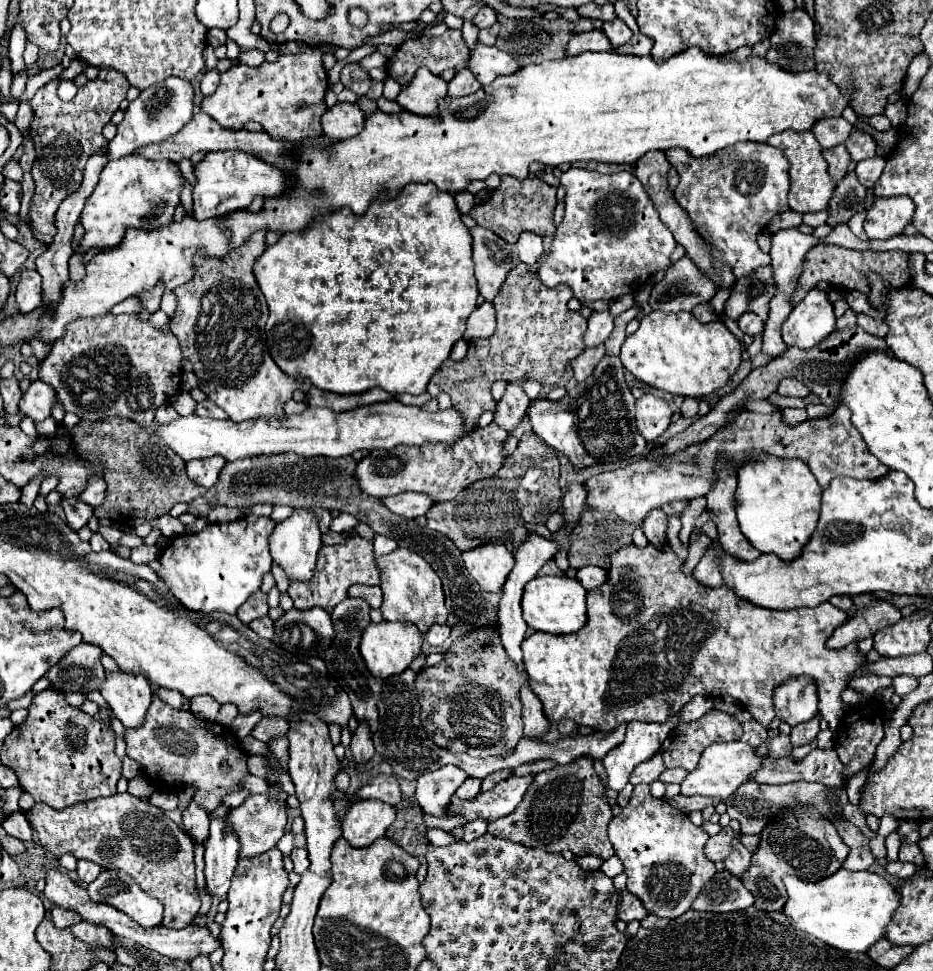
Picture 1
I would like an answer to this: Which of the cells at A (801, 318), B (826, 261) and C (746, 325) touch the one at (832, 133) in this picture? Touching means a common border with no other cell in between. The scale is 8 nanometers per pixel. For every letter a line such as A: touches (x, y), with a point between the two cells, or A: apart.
A: apart
B: apart
C: apart

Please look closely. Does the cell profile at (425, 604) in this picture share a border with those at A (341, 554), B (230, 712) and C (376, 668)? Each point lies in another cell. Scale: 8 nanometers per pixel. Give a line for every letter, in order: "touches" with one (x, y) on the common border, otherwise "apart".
A: touches (378, 571)
B: apart
C: touches (406, 622)

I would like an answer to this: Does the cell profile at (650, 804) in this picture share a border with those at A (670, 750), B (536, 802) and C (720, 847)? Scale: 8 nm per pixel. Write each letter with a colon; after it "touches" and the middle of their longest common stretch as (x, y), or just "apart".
A: apart
B: touches (608, 837)
C: touches (705, 854)

